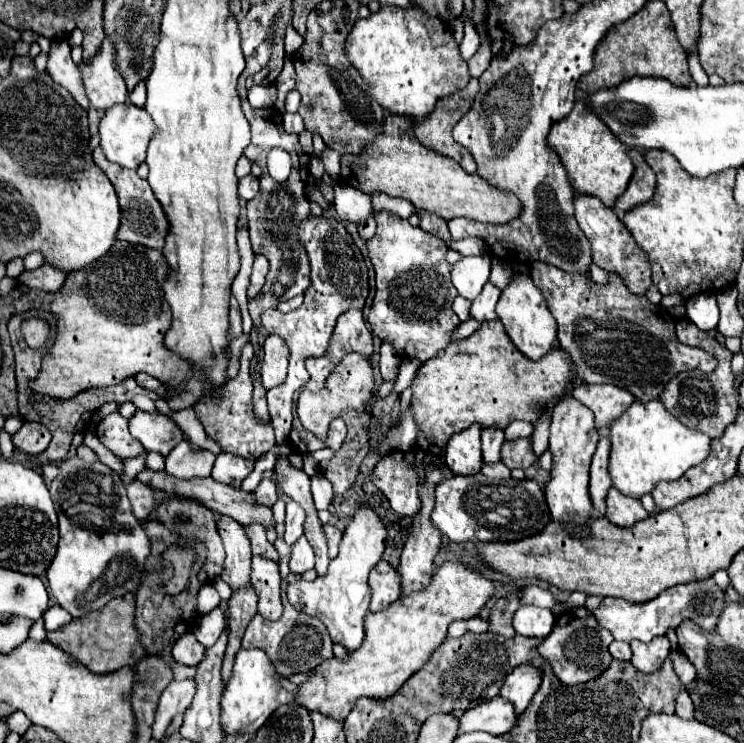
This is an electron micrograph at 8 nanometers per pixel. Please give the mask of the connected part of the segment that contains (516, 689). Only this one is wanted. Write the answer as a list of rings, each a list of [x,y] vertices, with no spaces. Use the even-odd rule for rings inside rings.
[[[522,664],[514,668],[512,674],[506,678],[504,686],[500,688],[500,696],[512,702],[516,714],[520,716],[538,688],[540,688],[540,670],[530,664]]]

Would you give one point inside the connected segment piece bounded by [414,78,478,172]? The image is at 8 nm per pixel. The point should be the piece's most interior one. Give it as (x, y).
(435, 131)

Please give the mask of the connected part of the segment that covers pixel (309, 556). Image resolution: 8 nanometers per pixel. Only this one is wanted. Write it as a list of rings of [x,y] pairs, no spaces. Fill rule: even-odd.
[[[302,536],[294,546],[292,546],[292,556],[290,556],[290,570],[292,574],[304,574],[306,570],[314,568],[314,550],[310,548],[308,540]]]

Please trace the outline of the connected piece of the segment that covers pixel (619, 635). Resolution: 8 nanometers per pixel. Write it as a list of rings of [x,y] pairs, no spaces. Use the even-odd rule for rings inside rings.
[[[704,580],[704,582],[690,582],[668,588],[658,598],[642,604],[626,602],[622,598],[604,598],[602,604],[592,614],[596,616],[602,628],[612,632],[614,640],[650,642],[652,638],[666,634],[668,628],[676,628],[682,622],[682,610],[688,610],[688,618],[692,618],[698,626],[702,626],[704,630],[712,630],[718,622],[722,606],[724,606],[724,592],[718,590],[714,580]]]

